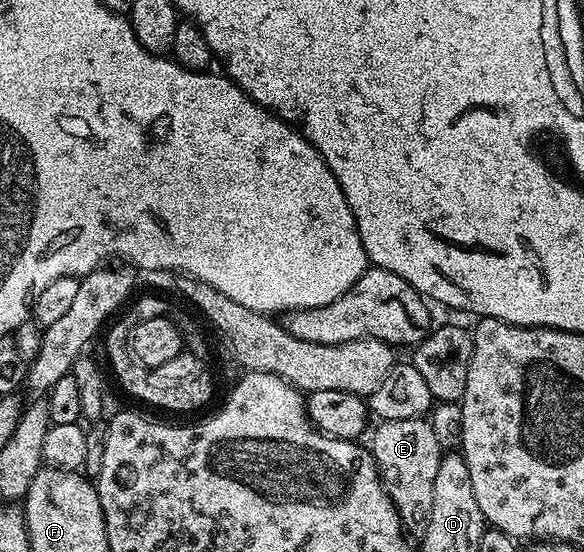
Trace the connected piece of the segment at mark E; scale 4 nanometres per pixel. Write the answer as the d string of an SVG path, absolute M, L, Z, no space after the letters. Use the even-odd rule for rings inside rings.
M424 417L380 421L377 426L370 433L370 452L376 460L380 482L384 484L388 497L394 503L401 522L409 530L419 530L427 522L430 507L434 503L434 479L440 466L441 445L430 421Z

